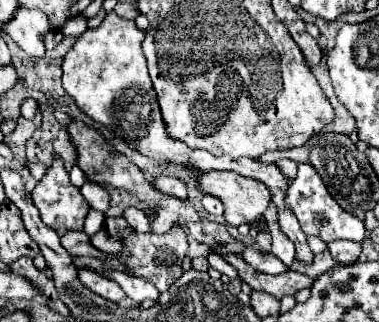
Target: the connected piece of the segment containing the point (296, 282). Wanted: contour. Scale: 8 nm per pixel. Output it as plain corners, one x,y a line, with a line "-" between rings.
225,255
223,259
237,269
243,283
251,285
255,291
265,291
265,293
269,293
277,299
281,299
283,295
293,295
293,293
297,293
305,287
311,287
311,283
313,283
313,279
309,275
295,273
295,271
289,271
289,273
283,273
283,275
259,273
251,265
247,265
243,261
243,257
239,257
239,255

